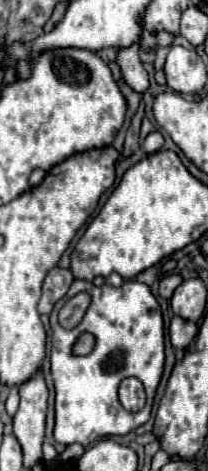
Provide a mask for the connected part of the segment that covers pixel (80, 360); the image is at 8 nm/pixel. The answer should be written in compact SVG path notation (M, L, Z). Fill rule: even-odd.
M73 280L69 292L55 304L51 312L53 350L51 350L51 374L55 382L55 440L59 444L79 442L89 446L103 436L125 436L149 420L151 402L159 386L165 362L165 338L163 338L163 316L161 308L151 294L147 284L137 280L125 280L121 288L107 284L93 286L87 280ZM87 290L91 304L85 318L73 330L65 330L57 324L57 312L75 294ZM81 334L93 334L93 352L85 356L73 356L73 346ZM127 376L135 376L143 382L147 392L147 404L139 412L127 412L117 400L119 382Z

